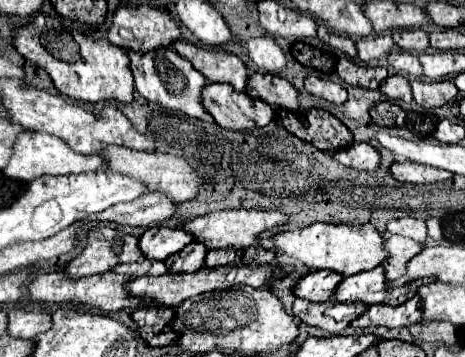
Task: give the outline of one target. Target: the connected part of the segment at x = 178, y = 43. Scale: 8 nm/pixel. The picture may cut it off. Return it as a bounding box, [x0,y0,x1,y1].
[173,40,247,90]

